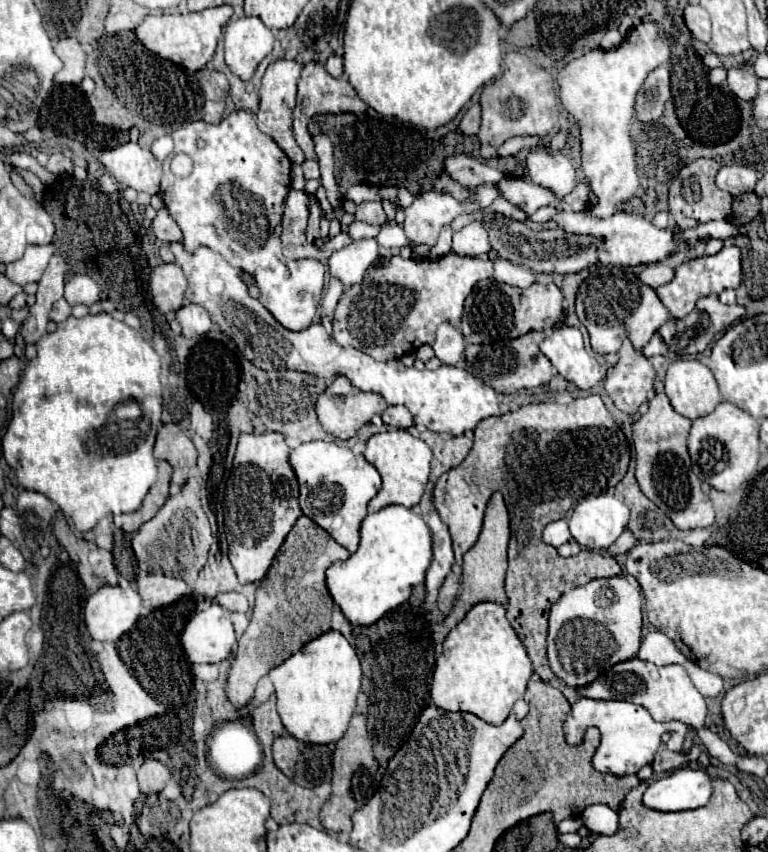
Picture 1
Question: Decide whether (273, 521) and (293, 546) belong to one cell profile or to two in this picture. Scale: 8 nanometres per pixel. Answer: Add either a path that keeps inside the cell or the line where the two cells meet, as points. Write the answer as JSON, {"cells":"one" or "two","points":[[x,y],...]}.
{"cells":"two","points":[[259,582],[264,579],[266,573],[270,570],[278,551],[280,551],[280,547],[282,547],[286,537],[303,514]]}

